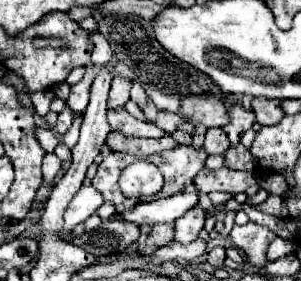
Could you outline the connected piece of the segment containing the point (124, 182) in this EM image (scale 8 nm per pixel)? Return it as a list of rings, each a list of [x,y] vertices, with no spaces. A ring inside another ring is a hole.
[[[134,162],[120,176],[120,188],[126,196],[146,198],[160,192],[163,176],[160,170],[150,162]]]

